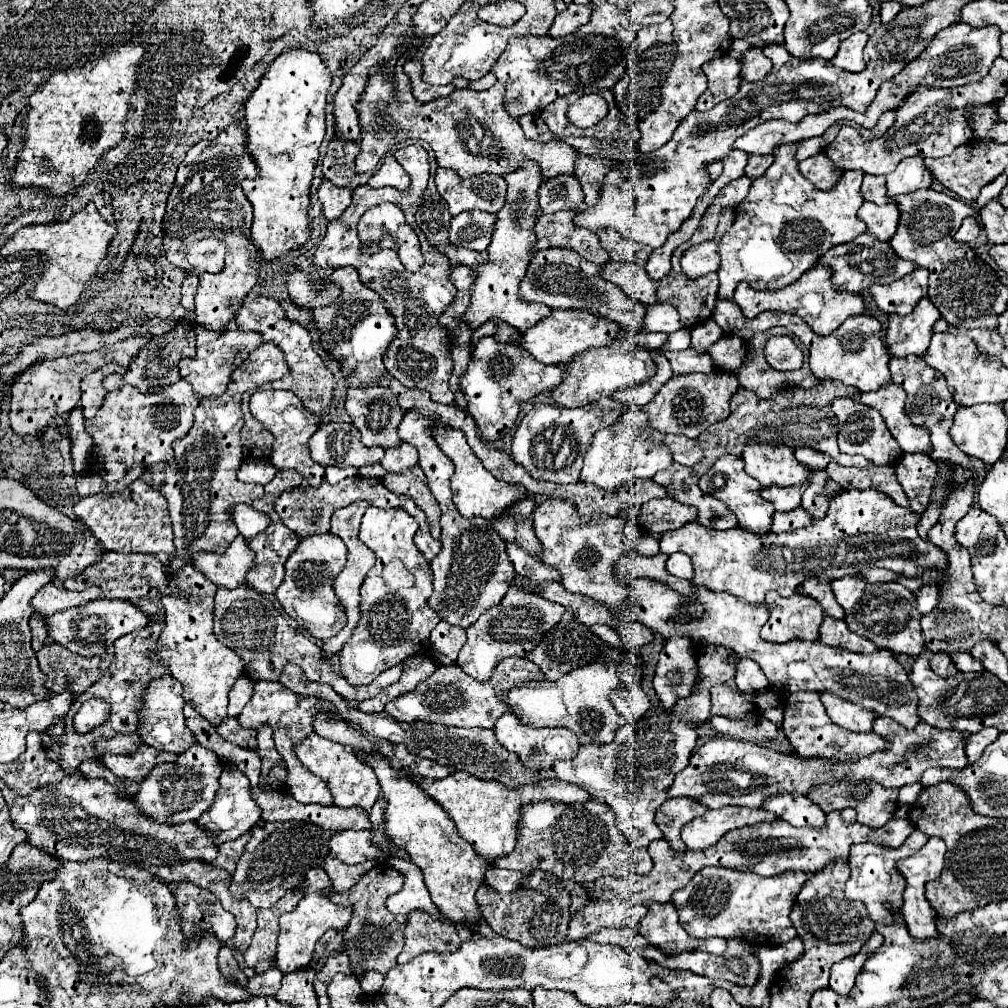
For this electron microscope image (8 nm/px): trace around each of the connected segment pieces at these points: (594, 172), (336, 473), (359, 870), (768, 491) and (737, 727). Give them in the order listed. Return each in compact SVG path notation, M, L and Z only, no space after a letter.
M577 154L575 176L579 178L579 182L583 186L587 206L593 206L593 202L597 202L601 180L613 166L615 166L615 162L611 162L607 158L593 158L587 154Z
M327 466L325 467L325 478L329 484L337 484L349 476L355 476L357 474L357 468L353 466L347 466L347 468L339 468L339 466Z
M325 856L321 868L329 874L335 892L347 892L361 880L361 876L365 872L369 872L377 864L379 864L379 860L365 860L361 864L345 864L339 858Z
M809 482L800 484L799 486L791 486L791 488L763 488L761 490L761 496L765 500L769 500L771 504L775 504L775 510L779 512L787 512L787 510L793 510L797 508L797 504L801 502L803 492L809 486Z
M713 716L709 718L713 730L717 730L721 736L727 738L743 738L743 740L753 740L753 742L771 742L779 736L779 728L769 722L763 716L757 716L753 720L727 720Z

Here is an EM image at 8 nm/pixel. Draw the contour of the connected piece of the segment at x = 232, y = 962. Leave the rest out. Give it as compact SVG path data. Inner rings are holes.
M221 946L221 950L219 950L219 970L221 970L221 976L225 978L225 980L229 980L231 984L235 984L235 986L243 986L245 988L245 984L247 984L247 976L245 976L245 972L243 972L243 968L239 966L239 962L235 960L235 956L233 956L233 950L229 948L229 946Z

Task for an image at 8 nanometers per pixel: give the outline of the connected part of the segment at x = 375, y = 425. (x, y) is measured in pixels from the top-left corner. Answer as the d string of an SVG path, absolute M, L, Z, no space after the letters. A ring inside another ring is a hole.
M345 376L349 382L347 388L347 412L353 420L353 424L357 426L357 430L363 436L363 444L365 446L381 446L381 448L397 448L401 446L401 438L397 436L397 426L403 418L403 410L397 406L397 400L393 398L393 394L389 394L389 390L381 388L381 386L353 386L353 376Z

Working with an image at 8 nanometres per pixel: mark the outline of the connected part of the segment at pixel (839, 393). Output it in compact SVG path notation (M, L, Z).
M819 380L813 388L799 388L799 386L787 386L785 390L783 390L783 388L777 388L777 390L773 392L773 396L767 398L767 400L761 400L761 398L759 398L755 392L751 392L751 390L739 388L739 390L733 394L733 398L731 398L731 414L729 414L725 420L715 422L713 426L709 426L705 432L701 432L701 436L697 436L695 442L697 442L699 448L703 450L703 458L701 458L697 464L687 466L687 468L681 466L681 464L671 464L667 470L657 472L653 480L659 482L659 484L663 484L667 490L681 490L681 488L685 488L685 486L693 486L693 484L697 484L697 480L715 464L715 460L717 460L719 456L723 456L723 454L741 456L741 452L743 452L743 448L745 448L747 444L757 444L757 442L759 442L759 444L785 444L785 446L791 446L791 448L807 446L807 448L815 448L815 450L819 450L819 452L823 452L823 454L829 454L837 464L870 468L873 466L873 463L865 457L861 455L847 456L847 454L841 454L841 452L839 452L837 442L835 442L835 440L837 440L837 438L835 438L835 414L831 412L829 406L823 404L823 400L835 400L835 398L838 397L853 396L853 392L855 392L854 400L860 402L860 391L855 391L855 388L845 386L845 384L841 384L841 382L833 382L833 380Z

